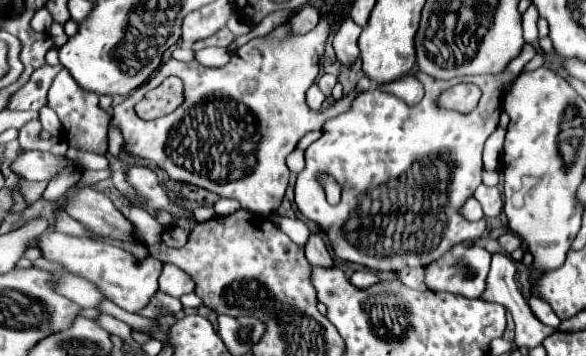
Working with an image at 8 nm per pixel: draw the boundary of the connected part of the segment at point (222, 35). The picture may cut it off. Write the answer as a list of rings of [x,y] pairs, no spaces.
[[[223,27],[223,29],[217,31],[215,35],[203,39],[203,41],[197,41],[193,47],[209,47],[209,45],[215,45],[215,47],[227,47],[231,41],[233,41],[233,33],[231,33],[227,27]]]

